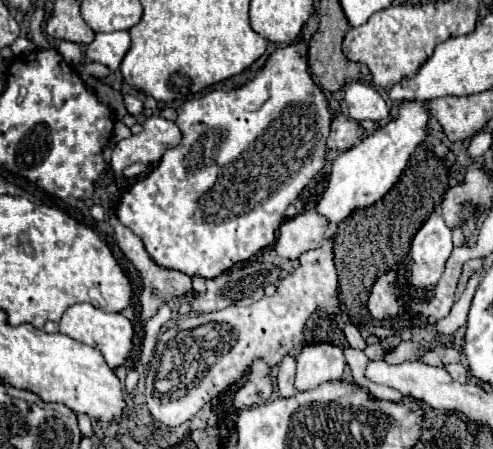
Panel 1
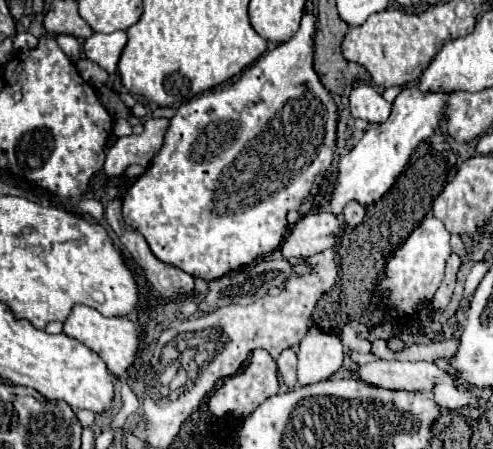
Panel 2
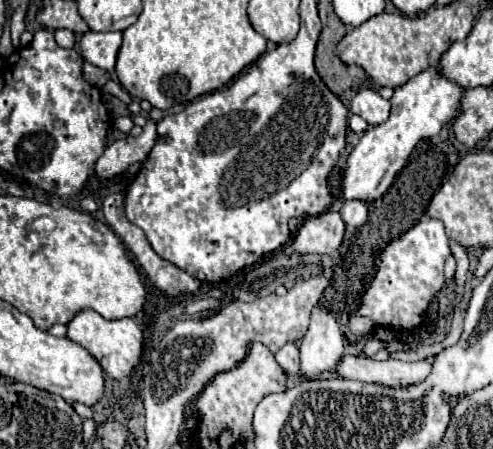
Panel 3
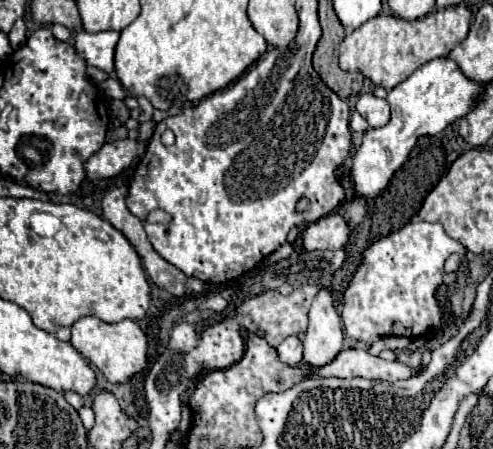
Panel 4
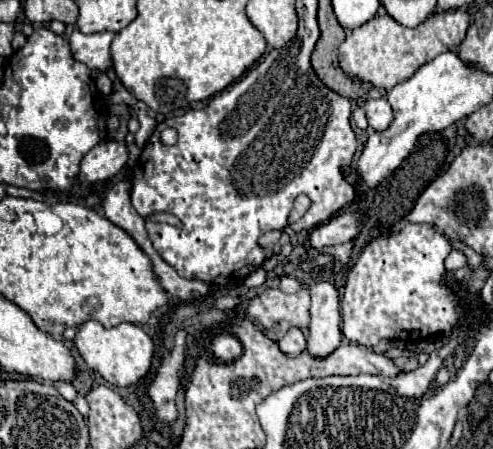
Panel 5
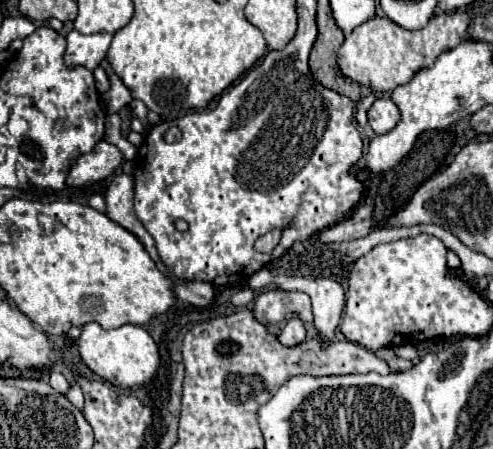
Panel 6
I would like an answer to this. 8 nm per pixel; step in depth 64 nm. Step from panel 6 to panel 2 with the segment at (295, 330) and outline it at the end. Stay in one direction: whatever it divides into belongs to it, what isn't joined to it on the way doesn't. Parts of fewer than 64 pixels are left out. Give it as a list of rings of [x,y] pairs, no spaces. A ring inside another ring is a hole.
[[[284,350],[278,358],[278,372],[280,372],[280,378],[282,378],[282,384],[292,390],[296,388],[296,354],[294,350]]]

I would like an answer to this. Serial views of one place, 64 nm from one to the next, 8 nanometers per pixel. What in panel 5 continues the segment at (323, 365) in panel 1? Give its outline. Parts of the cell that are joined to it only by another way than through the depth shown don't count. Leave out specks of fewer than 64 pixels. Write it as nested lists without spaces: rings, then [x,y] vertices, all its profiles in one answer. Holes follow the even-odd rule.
[[[318,282],[308,286],[312,294],[310,306],[310,328],[306,350],[316,358],[330,356],[342,344],[338,290],[330,282]]]

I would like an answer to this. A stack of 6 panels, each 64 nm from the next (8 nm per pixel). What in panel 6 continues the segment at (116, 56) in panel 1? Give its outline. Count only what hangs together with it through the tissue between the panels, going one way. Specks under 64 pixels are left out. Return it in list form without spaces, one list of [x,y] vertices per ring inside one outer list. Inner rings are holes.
[[[70,30],[66,36],[66,66],[84,66],[88,70],[96,70],[102,62],[102,58],[108,52],[108,46],[112,42],[112,34],[98,32],[98,34],[80,34],[76,30]]]

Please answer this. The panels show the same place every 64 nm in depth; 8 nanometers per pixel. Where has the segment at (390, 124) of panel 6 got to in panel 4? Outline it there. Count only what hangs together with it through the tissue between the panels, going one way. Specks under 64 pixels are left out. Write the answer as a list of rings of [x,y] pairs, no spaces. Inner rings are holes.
[[[372,92],[368,94],[360,94],[358,102],[356,102],[356,112],[360,112],[360,116],[374,128],[378,126],[384,126],[388,120],[390,120],[390,108],[388,108],[388,102],[374,96]]]

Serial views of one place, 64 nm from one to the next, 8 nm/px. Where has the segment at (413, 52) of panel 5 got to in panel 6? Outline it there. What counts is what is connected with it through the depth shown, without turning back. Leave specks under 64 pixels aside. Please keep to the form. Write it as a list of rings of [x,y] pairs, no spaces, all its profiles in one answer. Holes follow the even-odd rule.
[[[466,12],[432,16],[430,22],[420,30],[406,30],[394,24],[390,18],[370,18],[350,36],[346,36],[338,50],[338,66],[344,76],[372,88],[374,92],[392,92],[396,86],[410,82],[418,70],[432,66],[442,52],[456,48],[466,38],[468,24],[470,18]]]

